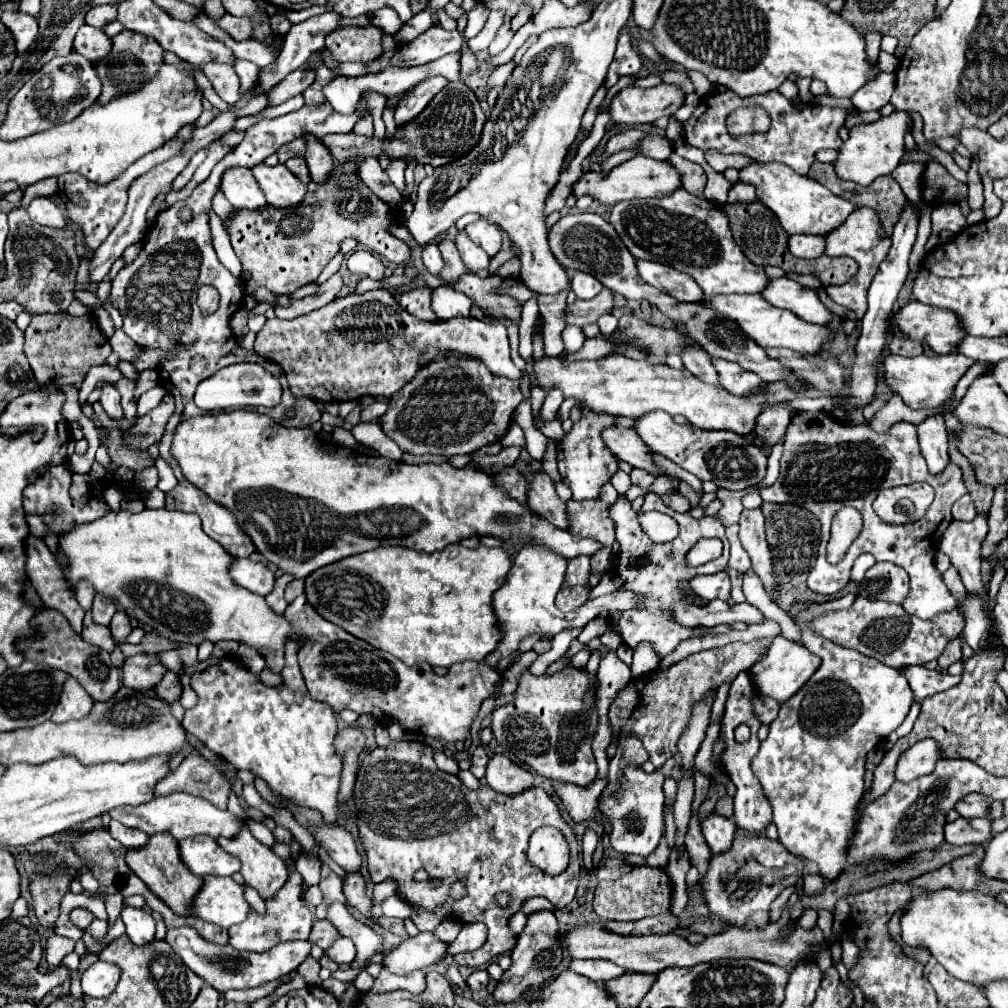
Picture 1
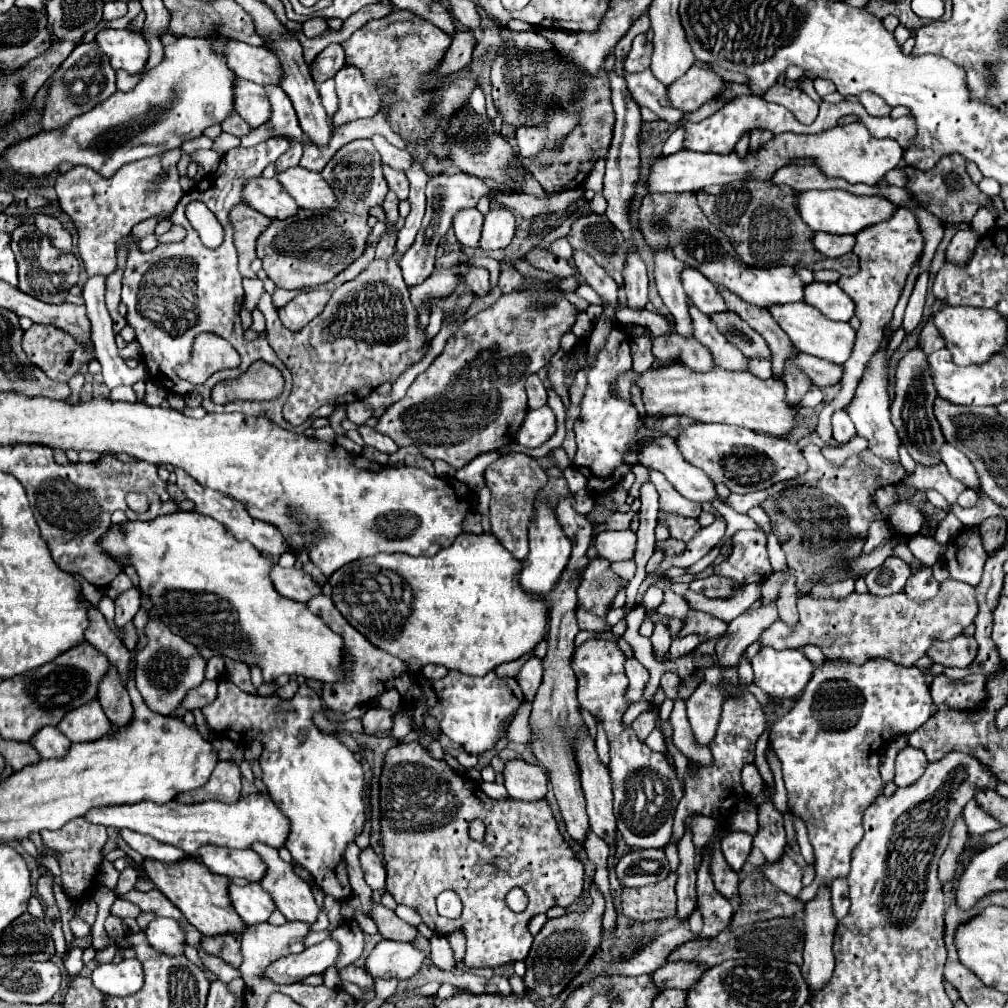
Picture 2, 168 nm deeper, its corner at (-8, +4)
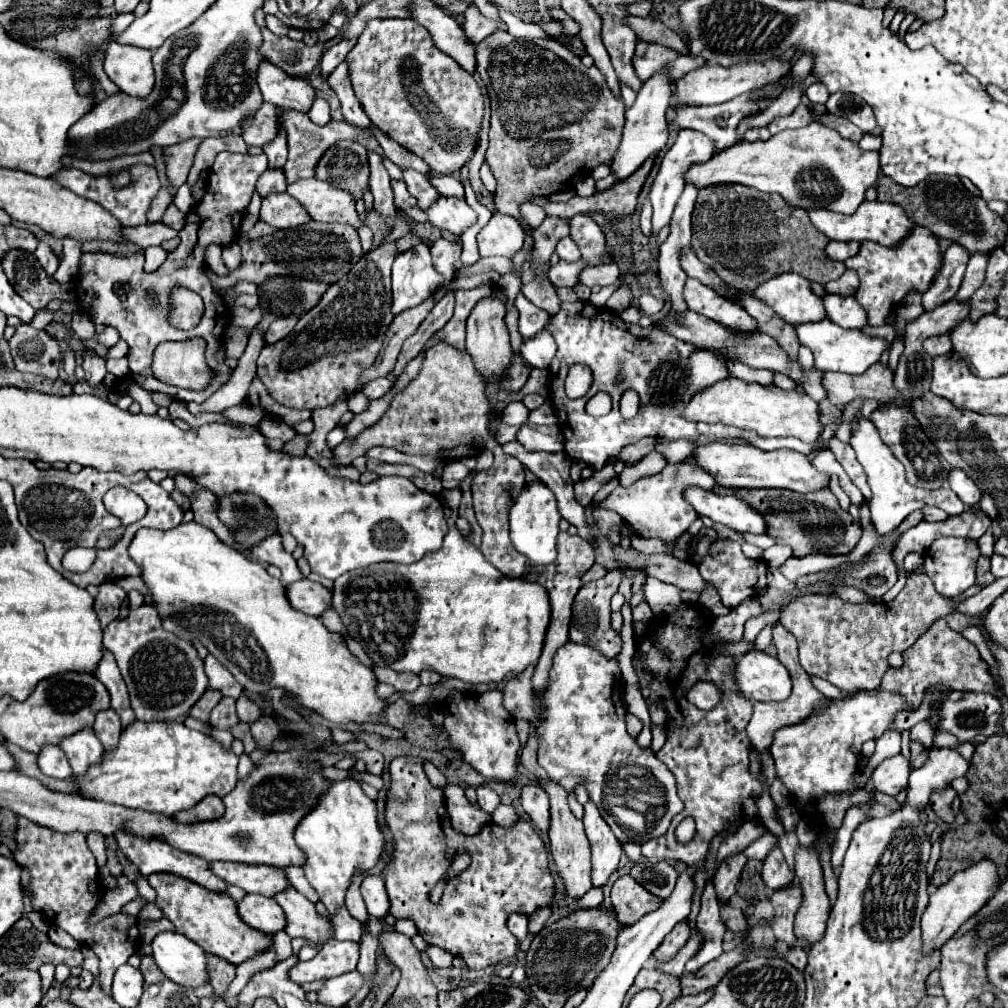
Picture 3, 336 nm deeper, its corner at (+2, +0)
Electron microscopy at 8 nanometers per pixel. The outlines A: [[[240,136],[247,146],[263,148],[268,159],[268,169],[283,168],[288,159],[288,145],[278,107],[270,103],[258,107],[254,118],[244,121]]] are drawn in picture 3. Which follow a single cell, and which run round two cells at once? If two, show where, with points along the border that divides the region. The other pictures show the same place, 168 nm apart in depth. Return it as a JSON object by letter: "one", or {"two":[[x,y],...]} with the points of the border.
{"A":{"two":[[280,124],[277,134],[262,147]]}}

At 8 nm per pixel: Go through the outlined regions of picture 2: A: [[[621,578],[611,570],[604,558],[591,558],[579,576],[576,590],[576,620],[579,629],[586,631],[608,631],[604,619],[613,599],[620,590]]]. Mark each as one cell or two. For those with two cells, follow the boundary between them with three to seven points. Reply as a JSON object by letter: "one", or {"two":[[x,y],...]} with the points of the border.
{"A":"one"}

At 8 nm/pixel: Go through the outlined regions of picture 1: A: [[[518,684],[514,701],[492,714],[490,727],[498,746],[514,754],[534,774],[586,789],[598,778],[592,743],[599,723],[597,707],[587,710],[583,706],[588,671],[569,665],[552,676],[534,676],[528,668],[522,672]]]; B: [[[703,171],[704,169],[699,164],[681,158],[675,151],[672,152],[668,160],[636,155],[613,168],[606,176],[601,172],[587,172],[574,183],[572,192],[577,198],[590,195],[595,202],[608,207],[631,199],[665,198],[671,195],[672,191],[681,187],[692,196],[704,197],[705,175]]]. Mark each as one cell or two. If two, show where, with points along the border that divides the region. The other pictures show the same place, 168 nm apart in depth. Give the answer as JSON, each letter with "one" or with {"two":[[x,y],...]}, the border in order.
{"A":"one","B":{"two":[[667,161],[679,172],[682,186]]}}

